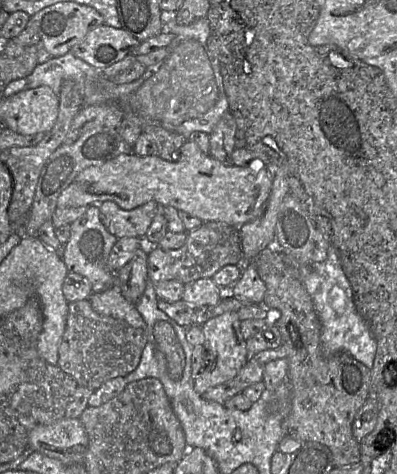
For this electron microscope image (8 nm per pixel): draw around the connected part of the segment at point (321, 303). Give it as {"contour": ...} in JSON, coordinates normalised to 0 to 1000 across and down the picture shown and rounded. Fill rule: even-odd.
{"contour":[[[831,519],[826,542],[814,553],[753,565],[763,599],[786,629],[809,681],[809,732],[819,747],[877,743],[929,778],[937,776],[950,738],[950,722],[924,679],[902,660],[884,599],[872,584],[849,527]]]}

